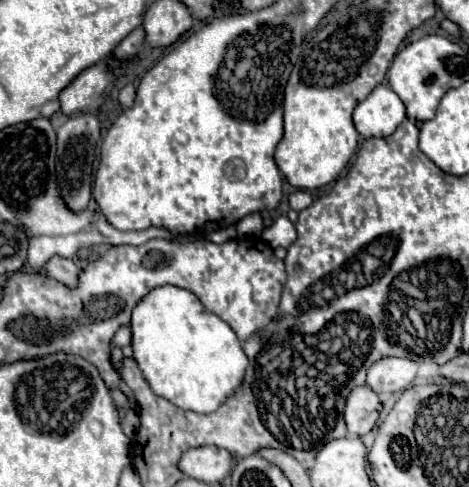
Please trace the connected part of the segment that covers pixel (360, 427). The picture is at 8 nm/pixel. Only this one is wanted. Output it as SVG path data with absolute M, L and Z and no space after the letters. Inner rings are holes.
M368 385L356 387L348 399L344 409L344 421L350 435L366 435L374 429L382 403L378 393L374 393Z

